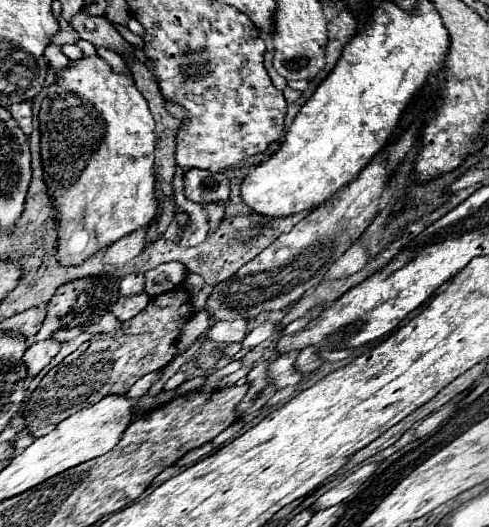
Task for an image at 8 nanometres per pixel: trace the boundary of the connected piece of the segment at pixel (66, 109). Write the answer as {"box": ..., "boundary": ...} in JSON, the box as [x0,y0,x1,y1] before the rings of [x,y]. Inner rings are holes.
{"box":[39,56,157,266],"boundary":[[[87,56],[83,60],[71,62],[65,70],[61,70],[55,78],[55,82],[49,86],[47,96],[43,98],[41,104],[41,112],[39,112],[39,122],[41,122],[41,158],[43,158],[43,170],[45,170],[45,182],[49,186],[49,194],[53,194],[53,202],[57,206],[59,212],[59,222],[61,222],[61,230],[57,234],[59,238],[59,258],[61,264],[65,266],[79,266],[81,262],[85,262],[89,256],[93,256],[97,250],[111,246],[113,242],[117,242],[119,238],[135,232],[137,228],[153,222],[155,214],[157,214],[157,192],[155,192],[155,122],[153,116],[149,112],[147,100],[141,96],[141,92],[135,88],[133,76],[129,74],[117,74],[113,72],[113,68],[101,58],[101,56]]]}

